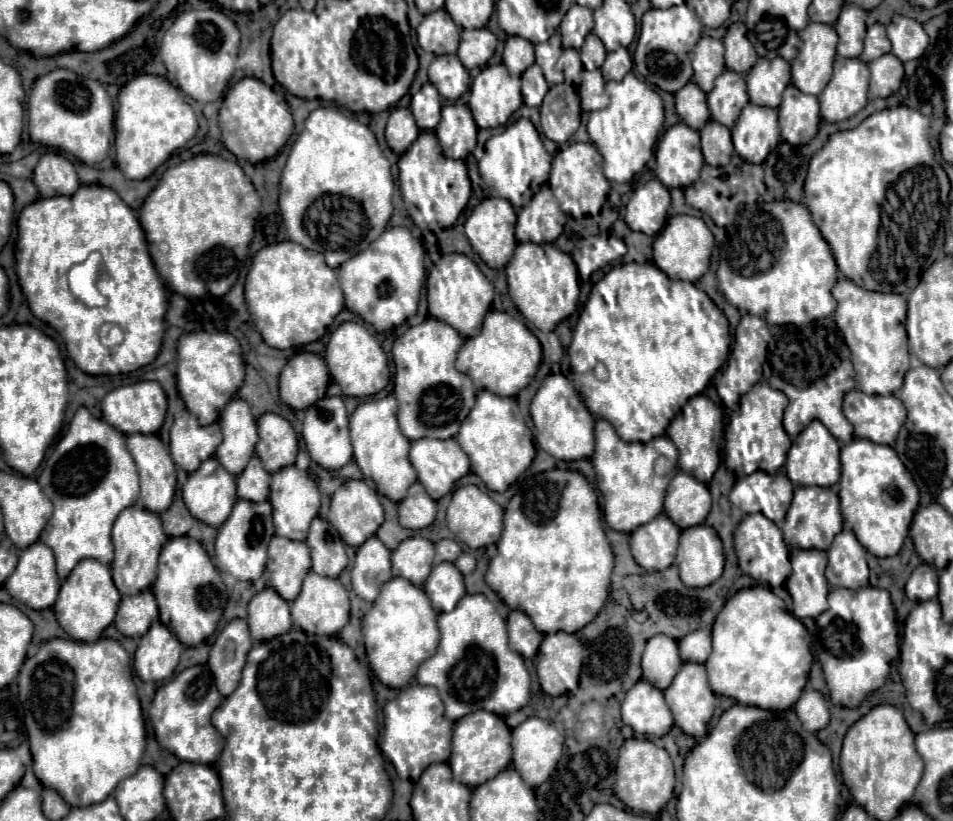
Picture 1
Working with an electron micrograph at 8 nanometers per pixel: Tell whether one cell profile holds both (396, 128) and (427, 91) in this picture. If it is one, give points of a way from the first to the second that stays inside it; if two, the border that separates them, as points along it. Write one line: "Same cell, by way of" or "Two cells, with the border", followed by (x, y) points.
Two cells, with the border (407, 105), (411, 110), (411, 113), (414, 115), (416, 124), (418, 125), (418, 128), (421, 131)

